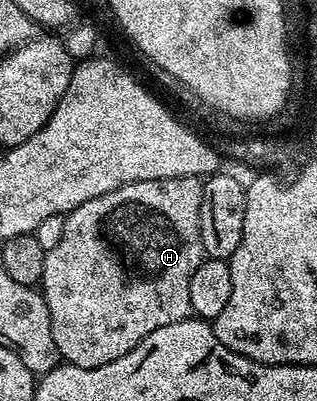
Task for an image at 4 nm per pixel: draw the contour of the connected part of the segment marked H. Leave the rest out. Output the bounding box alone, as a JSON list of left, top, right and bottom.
[41,176,205,368]

